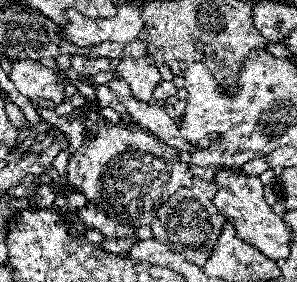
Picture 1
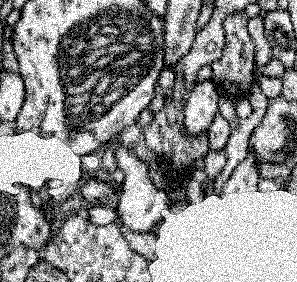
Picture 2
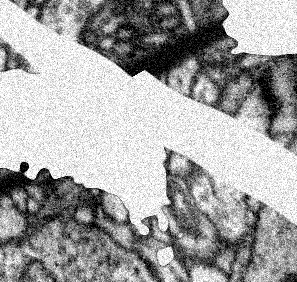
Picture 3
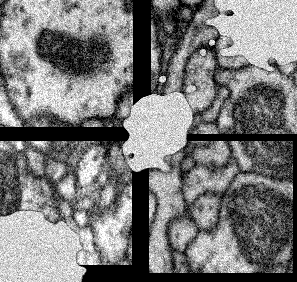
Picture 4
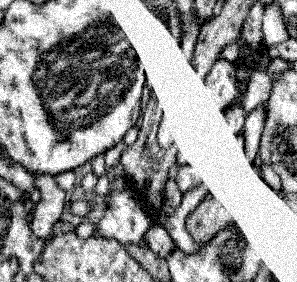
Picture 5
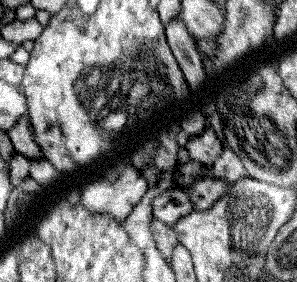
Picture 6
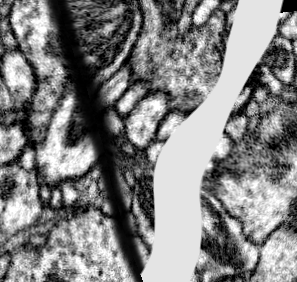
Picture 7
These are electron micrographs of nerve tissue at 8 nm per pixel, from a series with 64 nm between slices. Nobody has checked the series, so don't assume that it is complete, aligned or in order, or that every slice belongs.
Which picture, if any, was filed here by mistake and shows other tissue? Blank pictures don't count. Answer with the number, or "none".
1

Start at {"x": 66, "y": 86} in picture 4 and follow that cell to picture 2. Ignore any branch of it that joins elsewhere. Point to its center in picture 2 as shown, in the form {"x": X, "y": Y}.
{"x": 39, "y": 45}

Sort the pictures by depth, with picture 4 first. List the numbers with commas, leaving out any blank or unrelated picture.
4, 6, 5, 2, 3, 7

